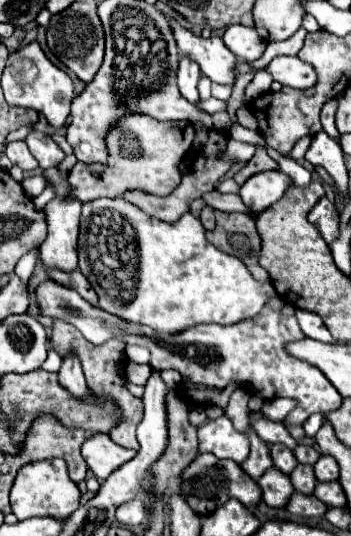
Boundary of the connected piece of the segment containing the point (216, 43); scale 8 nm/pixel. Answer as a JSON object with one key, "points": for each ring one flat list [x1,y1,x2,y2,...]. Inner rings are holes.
{"points":[[166,16,170,28,172,28,172,34,174,34,174,40,180,48,180,52,194,60,202,74,208,76,212,82,220,82,220,84,234,84,234,66,238,62,238,58,224,46,222,38,218,36,212,36,212,38,202,38,202,36,196,36,192,30,180,26,178,20]]}

